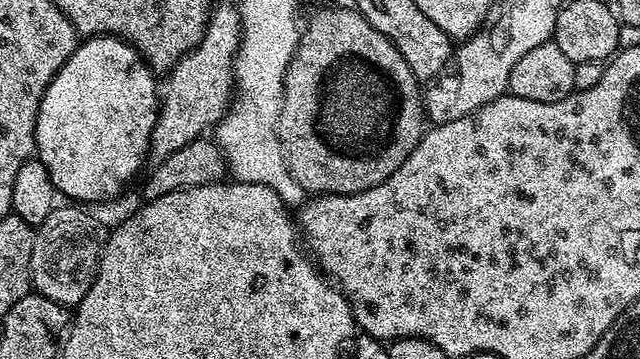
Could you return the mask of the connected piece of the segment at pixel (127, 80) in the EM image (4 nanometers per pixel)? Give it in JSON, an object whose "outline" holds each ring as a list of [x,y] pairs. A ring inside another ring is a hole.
{"outline":[[[93,36],[84,39],[76,47],[72,56],[64,62],[60,72],[57,72],[55,77],[51,79],[51,85],[47,88],[46,94],[43,95],[43,101],[39,107],[37,126],[35,127],[37,158],[45,166],[45,170],[49,170],[49,178],[55,183],[56,193],[63,195],[64,192],[71,199],[68,201],[78,202],[83,206],[91,206],[87,204],[95,204],[98,200],[113,199],[122,190],[123,184],[129,183],[138,174],[139,167],[144,167],[147,151],[151,148],[153,126],[159,117],[161,92],[160,89],[155,89],[155,80],[157,80],[156,73],[148,68],[146,60],[127,41],[120,40],[117,36]]]}

